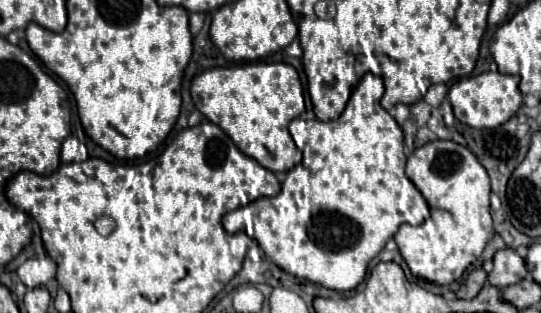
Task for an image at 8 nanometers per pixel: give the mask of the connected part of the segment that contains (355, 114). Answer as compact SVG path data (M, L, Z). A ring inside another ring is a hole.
M365 74L359 86L353 90L345 112L337 120L314 122L295 118L288 129L295 145L303 152L303 166L297 166L289 172L291 178L283 180L281 192L277 196L259 198L237 208L235 212L227 212L223 216L223 226L227 233L245 232L259 242L261 250L271 262L297 278L319 282L321 286L339 292L357 288L367 274L367 264L385 248L385 242L393 238L405 220L409 224L421 224L429 218L429 206L423 194L405 174L407 157L403 150L403 132L393 116L379 104L383 94L383 78ZM315 154L323 158L323 166L319 160L315 160ZM387 156L395 156L395 168L389 166L391 158Z

